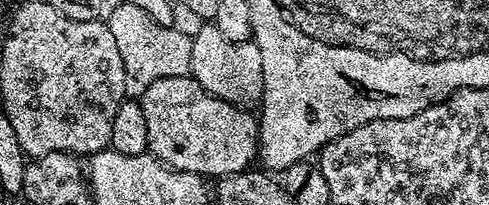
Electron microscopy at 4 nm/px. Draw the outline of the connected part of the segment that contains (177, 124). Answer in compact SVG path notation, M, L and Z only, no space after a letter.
M163 78L143 87L144 98L139 99L146 116L148 150L152 157L160 159L174 170L194 172L215 180L226 174L243 174L258 158L258 122L244 108L231 106L226 100L204 91L195 78Z

